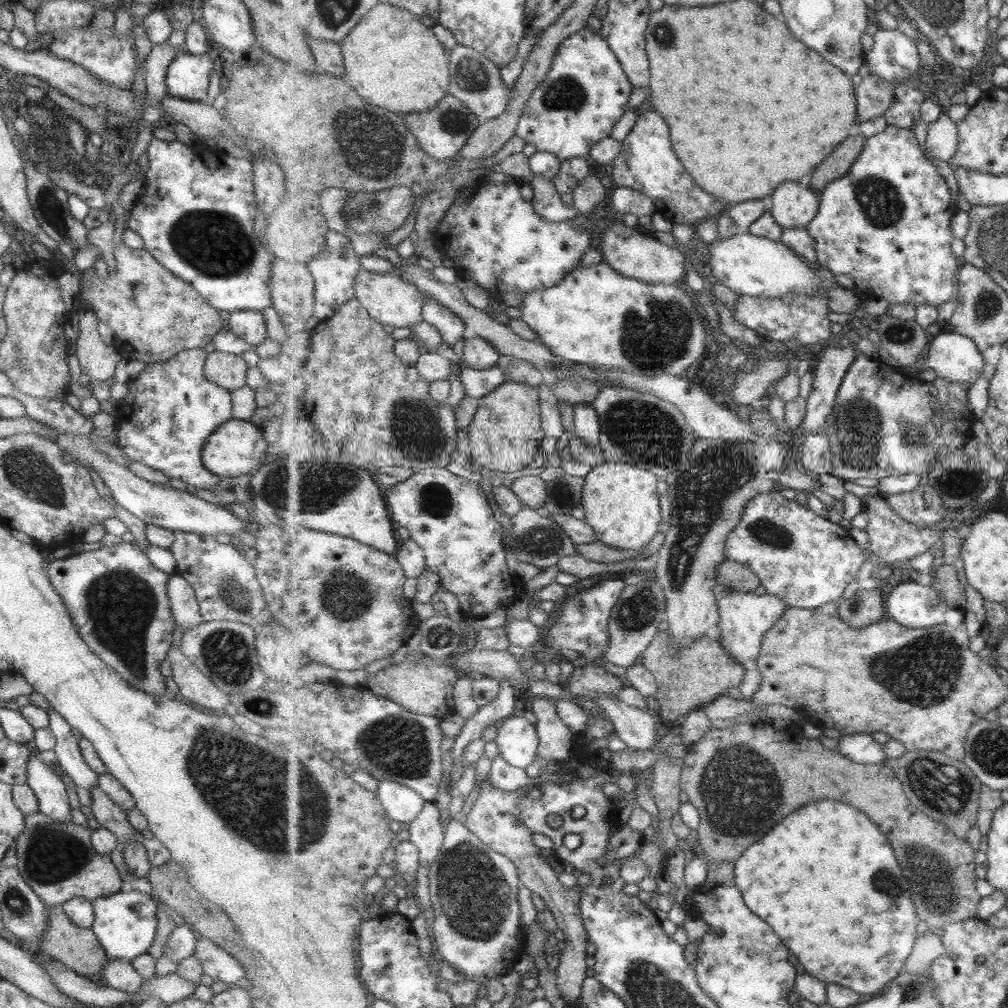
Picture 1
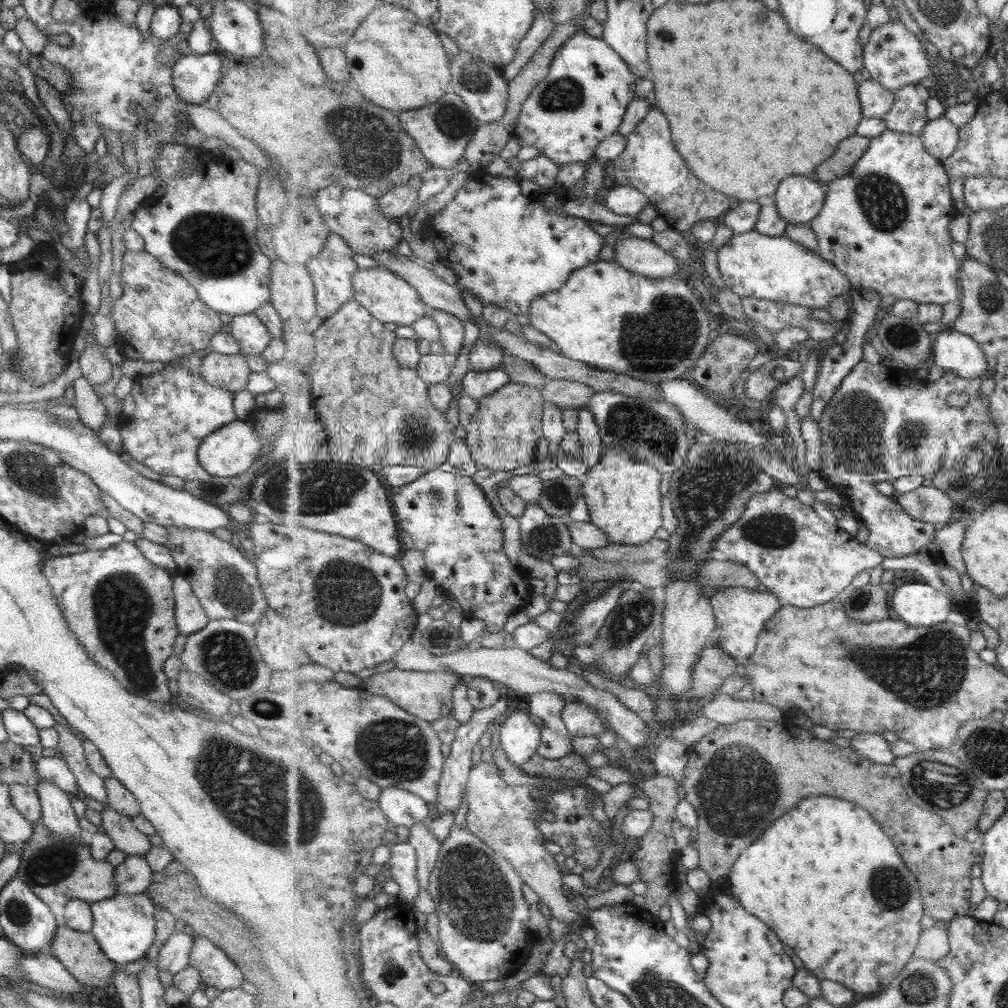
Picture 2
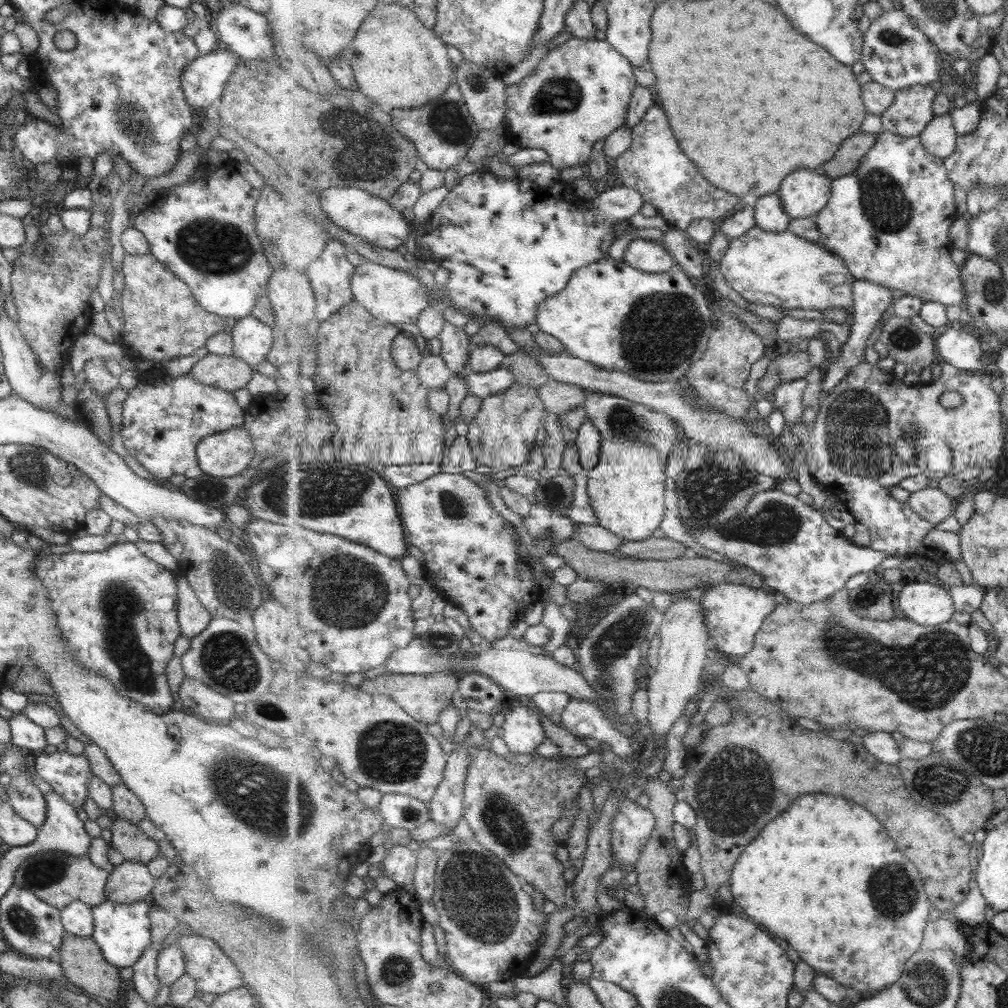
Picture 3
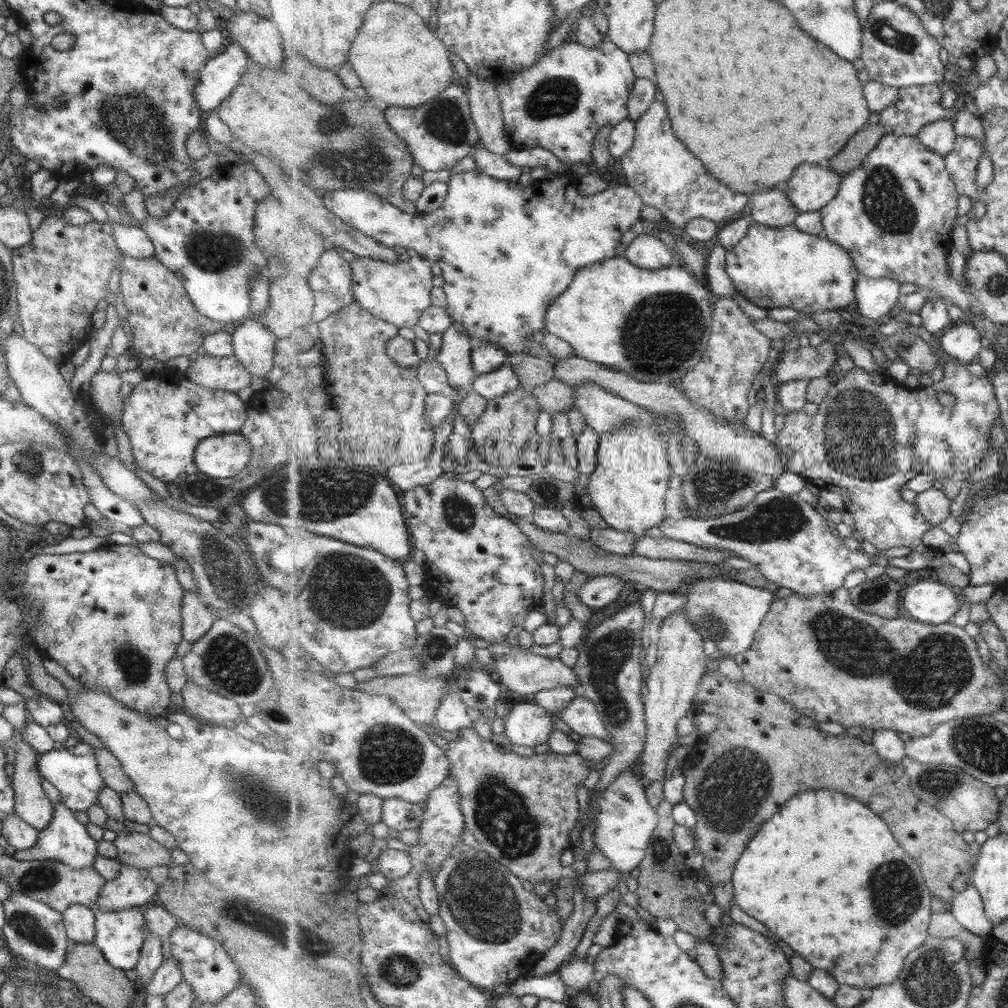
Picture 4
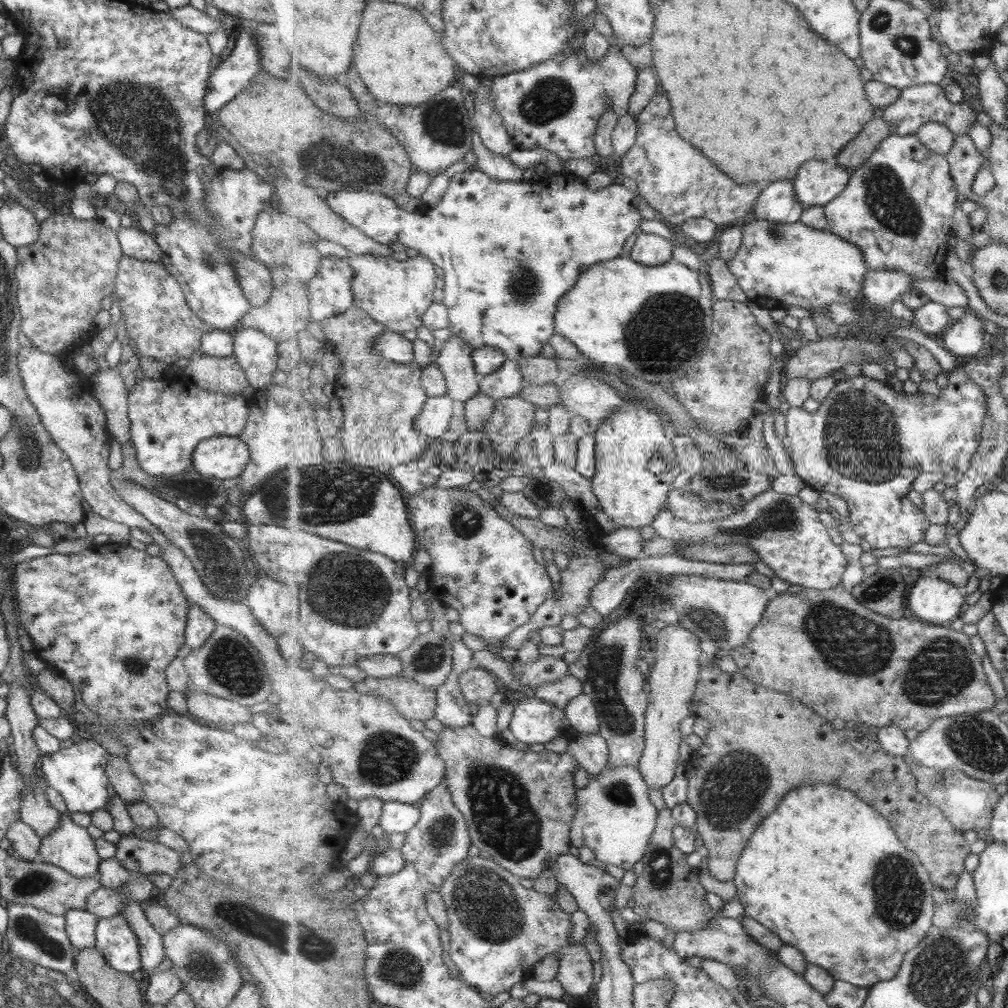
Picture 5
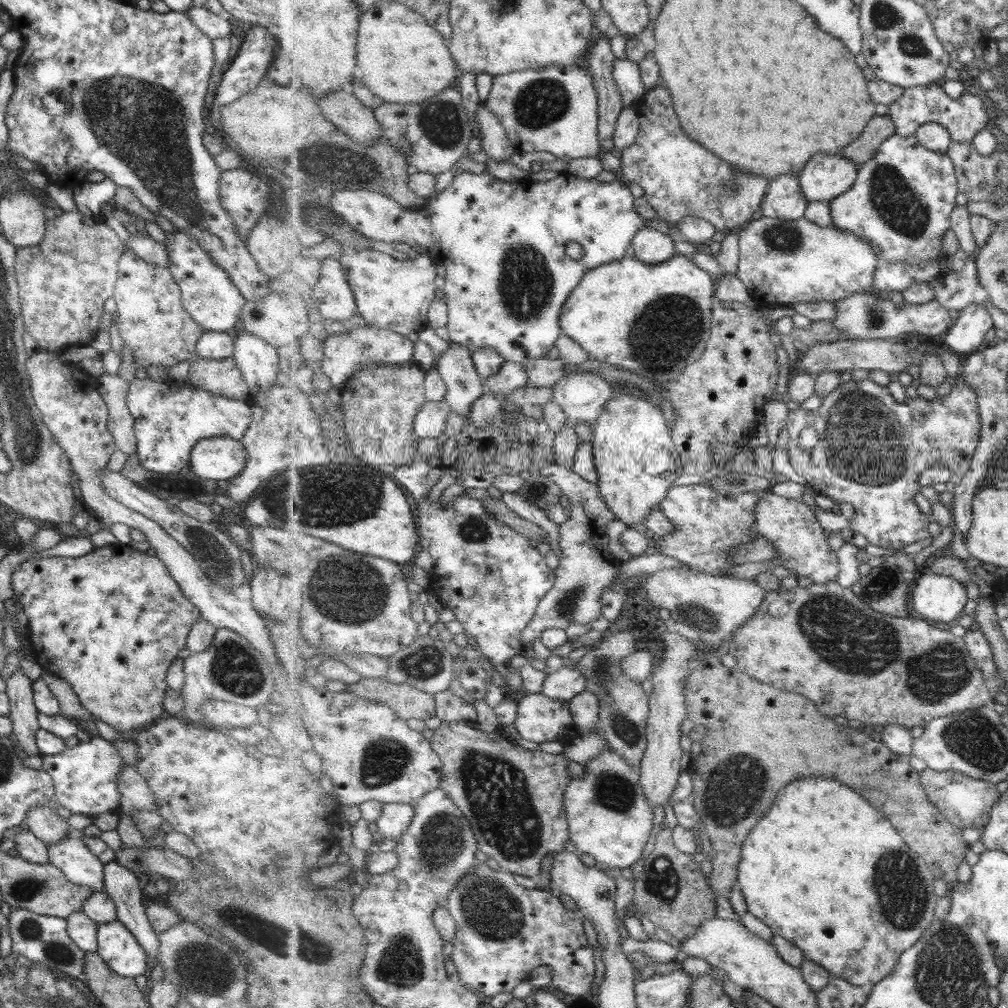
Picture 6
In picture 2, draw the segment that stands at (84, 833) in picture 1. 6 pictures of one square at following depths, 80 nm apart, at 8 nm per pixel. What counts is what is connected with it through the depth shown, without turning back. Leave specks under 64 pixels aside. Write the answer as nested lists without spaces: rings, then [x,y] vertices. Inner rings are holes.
[[[37,820],[30,825],[32,833],[22,844],[17,875],[43,904],[63,905],[71,899],[94,903],[114,895],[114,868],[106,861],[93,860],[88,844],[54,841],[50,839],[50,832],[44,824]]]

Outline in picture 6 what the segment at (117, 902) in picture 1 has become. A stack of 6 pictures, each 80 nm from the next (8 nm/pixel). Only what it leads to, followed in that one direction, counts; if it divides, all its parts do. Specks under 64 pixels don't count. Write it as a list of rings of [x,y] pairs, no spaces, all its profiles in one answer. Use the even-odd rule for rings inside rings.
[[[117,919],[96,925],[96,953],[119,976],[143,975],[147,968],[143,949]]]

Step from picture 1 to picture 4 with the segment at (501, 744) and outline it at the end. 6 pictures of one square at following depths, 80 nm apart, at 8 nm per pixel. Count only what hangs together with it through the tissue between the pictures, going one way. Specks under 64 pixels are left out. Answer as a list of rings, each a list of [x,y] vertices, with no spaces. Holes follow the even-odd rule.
[[[529,700],[515,704],[507,716],[505,734],[511,743],[529,747],[545,744],[554,731],[553,719],[562,720],[562,714],[551,713]]]

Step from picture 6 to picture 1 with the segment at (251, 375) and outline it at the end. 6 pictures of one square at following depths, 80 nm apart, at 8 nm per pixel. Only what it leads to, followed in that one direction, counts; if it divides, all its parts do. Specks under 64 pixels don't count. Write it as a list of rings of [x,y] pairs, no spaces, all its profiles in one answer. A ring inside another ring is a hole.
[[[259,311],[231,312],[224,323],[229,331],[246,340],[252,349],[266,338],[265,323]]]

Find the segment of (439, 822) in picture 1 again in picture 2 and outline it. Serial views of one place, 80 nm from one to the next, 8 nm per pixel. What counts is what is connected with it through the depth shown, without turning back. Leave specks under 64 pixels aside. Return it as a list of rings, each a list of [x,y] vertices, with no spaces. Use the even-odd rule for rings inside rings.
[[[433,813],[431,814],[431,818],[429,818],[429,820],[414,824],[411,828],[409,828],[409,839],[407,840],[415,848],[418,857],[417,876],[420,882],[420,888],[427,890],[430,885],[431,871],[435,869],[435,866],[437,866],[437,862],[439,860],[439,854],[441,853],[441,848],[443,843],[439,841],[439,838],[437,838],[437,836],[435,836],[435,834],[433,834],[431,830],[429,830],[430,821],[434,817],[436,816]]]

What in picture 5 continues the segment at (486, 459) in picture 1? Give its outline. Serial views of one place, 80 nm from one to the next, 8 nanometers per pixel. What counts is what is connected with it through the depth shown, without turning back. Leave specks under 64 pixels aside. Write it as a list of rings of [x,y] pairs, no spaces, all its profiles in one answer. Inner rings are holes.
[[[521,394],[496,399],[488,424],[481,430],[486,433],[490,448],[510,459],[518,450],[520,440],[535,426],[535,407]]]

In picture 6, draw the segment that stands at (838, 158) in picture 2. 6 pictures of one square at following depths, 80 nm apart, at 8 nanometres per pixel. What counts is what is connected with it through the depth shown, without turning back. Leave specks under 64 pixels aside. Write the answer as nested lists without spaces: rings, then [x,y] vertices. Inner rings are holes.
[[[888,114],[875,115],[859,138],[841,150],[842,156],[859,164],[866,163],[876,155],[881,143],[895,134],[895,121]]]

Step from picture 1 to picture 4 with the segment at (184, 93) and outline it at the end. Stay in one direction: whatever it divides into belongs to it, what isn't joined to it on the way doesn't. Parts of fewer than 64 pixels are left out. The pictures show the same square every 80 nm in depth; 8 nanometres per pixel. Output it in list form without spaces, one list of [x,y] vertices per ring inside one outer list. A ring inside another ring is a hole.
[[[230,43],[218,55],[209,57],[198,70],[196,83],[192,88],[192,97],[200,110],[211,111],[217,108],[222,100],[232,92],[237,84],[240,74],[244,71],[247,64],[247,57],[244,50],[241,50],[237,43]]]

